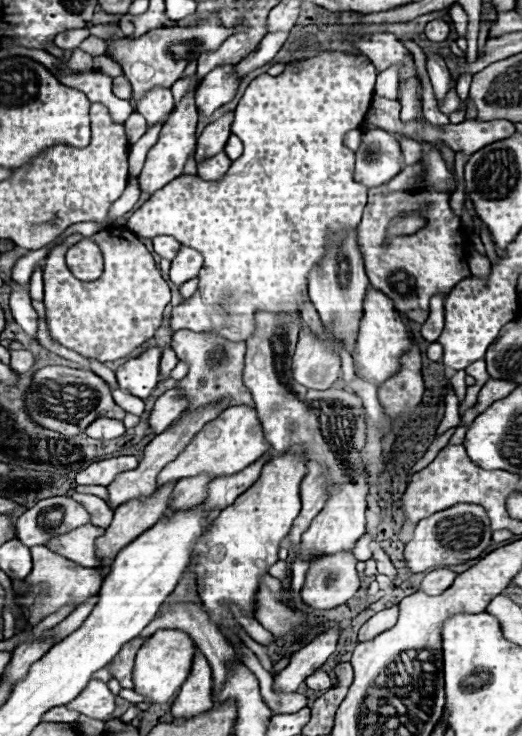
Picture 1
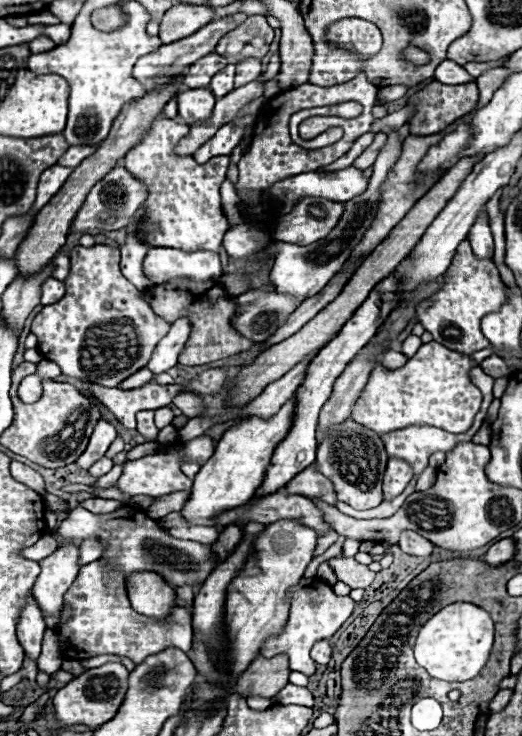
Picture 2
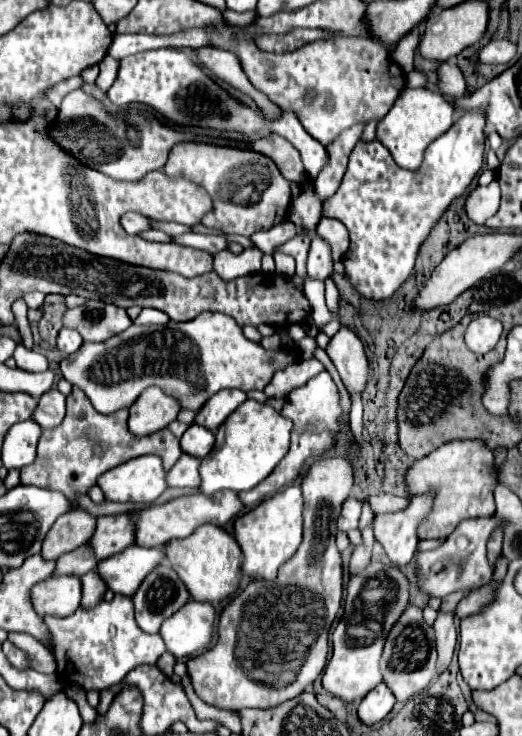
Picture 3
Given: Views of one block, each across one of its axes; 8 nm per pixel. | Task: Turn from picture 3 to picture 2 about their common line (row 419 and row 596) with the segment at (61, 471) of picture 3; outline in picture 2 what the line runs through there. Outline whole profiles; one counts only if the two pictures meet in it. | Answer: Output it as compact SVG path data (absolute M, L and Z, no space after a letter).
M102 560L90 562L80 568L78 578L64 594L64 604L70 604L74 608L74 614L62 628L58 628L60 652L74 660L86 660L100 654L118 654L128 656L134 664L140 664L144 658L166 648L174 646L188 652L192 646L190 612L186 608L176 606L172 614L162 622L136 614L130 608L122 576L118 572L110 574Z

